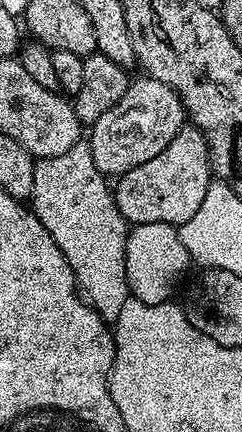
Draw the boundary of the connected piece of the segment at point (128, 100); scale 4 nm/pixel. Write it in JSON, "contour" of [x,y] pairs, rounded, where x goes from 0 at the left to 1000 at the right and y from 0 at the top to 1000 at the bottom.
{"contour":[[[628,178],[579,181],[579,188],[545,185],[504,229],[368,299],[384,377],[401,377],[401,396],[459,414],[504,410],[550,396],[550,387],[583,387],[583,377],[616,377],[632,359],[665,359],[764,287],[756,241],[719,211]]]}

